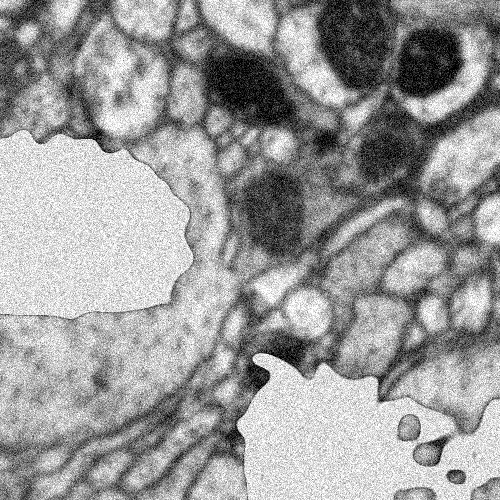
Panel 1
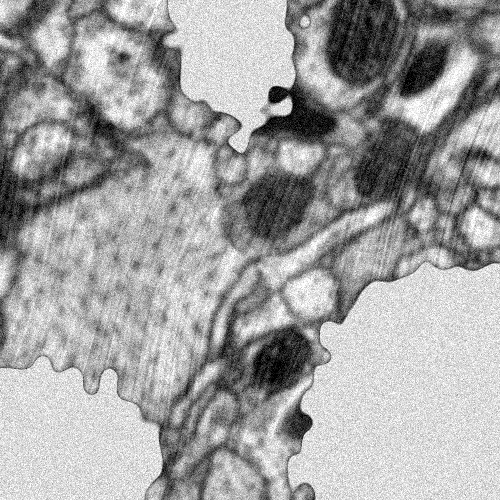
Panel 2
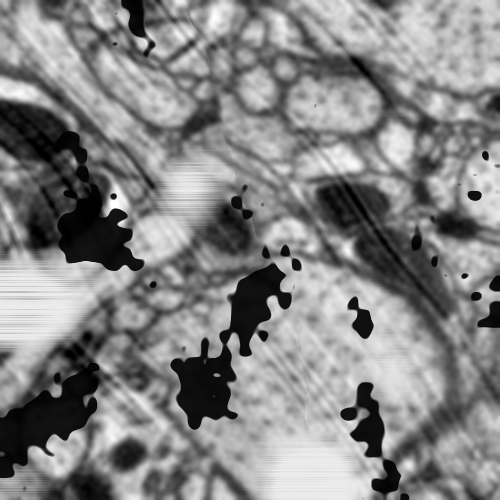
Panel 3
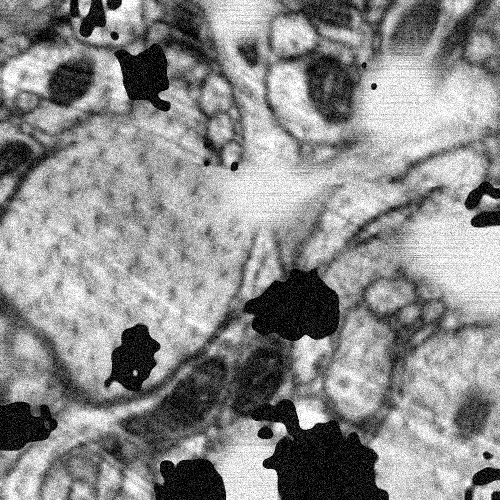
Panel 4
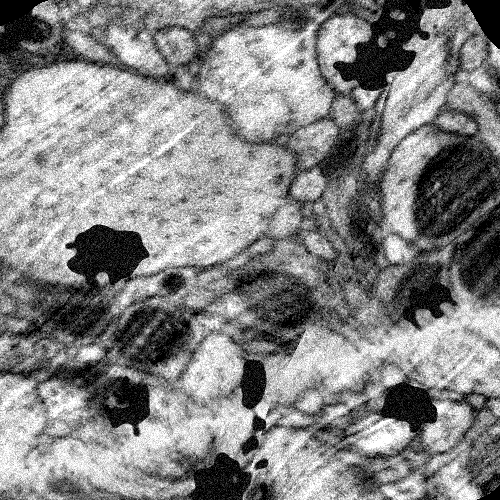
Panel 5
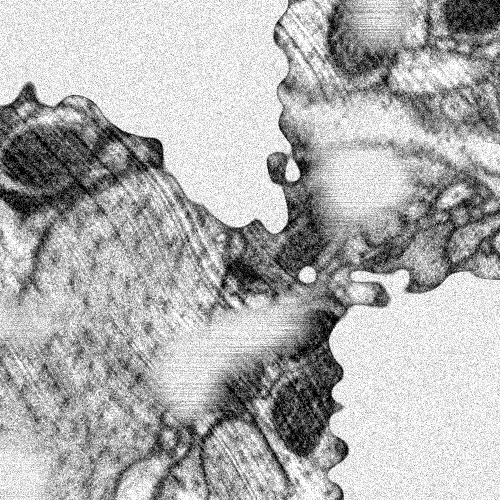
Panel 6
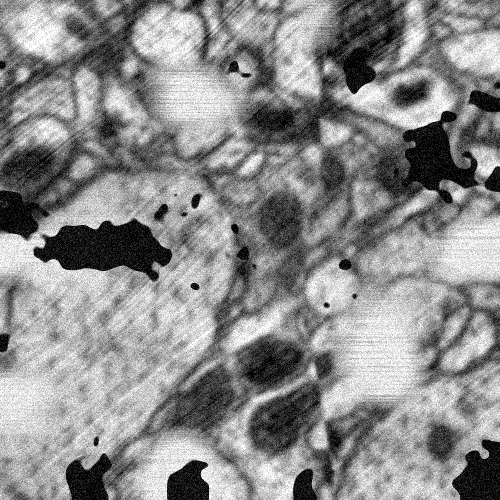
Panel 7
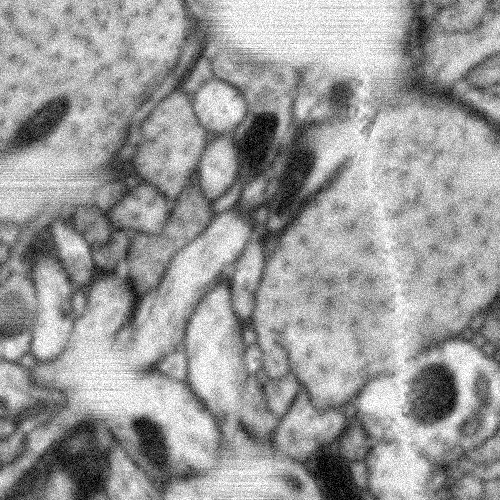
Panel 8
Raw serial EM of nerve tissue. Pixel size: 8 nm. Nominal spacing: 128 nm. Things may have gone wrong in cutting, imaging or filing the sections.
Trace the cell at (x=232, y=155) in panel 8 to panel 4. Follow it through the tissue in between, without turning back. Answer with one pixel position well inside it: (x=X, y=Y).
(x=313, y=354)

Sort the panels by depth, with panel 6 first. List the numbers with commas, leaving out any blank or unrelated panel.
6, 7, 2, 1, 5, 3, 4, 8

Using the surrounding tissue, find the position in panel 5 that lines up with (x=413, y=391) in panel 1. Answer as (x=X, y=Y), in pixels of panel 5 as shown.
(x=273, y=454)

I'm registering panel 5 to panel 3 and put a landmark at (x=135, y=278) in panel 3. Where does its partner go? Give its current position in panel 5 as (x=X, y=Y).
(x=331, y=212)

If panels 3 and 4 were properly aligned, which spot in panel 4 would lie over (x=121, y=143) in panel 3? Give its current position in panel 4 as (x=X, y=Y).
(x=383, y=148)

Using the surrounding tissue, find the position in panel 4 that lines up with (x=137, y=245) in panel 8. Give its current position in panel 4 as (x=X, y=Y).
(x=375, y=272)

